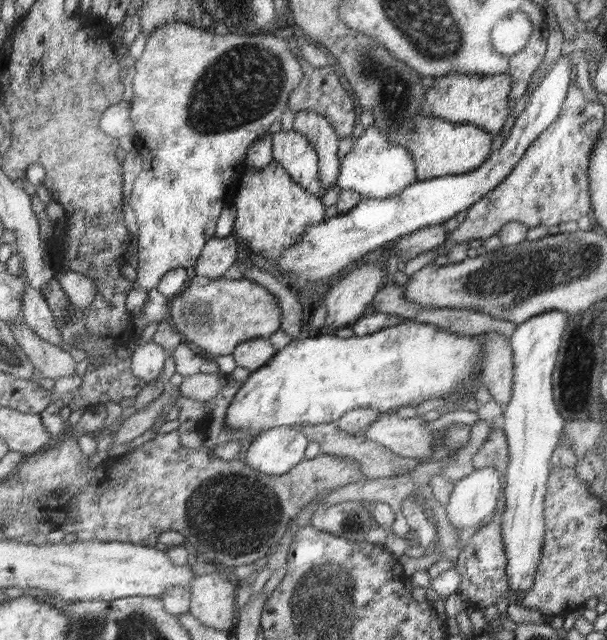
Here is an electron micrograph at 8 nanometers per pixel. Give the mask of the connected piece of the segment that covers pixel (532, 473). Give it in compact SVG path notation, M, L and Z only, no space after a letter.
M552 310L517 325L517 330L508 337L509 347L512 351L513 387L511 387L511 401L499 418L498 425L505 433L510 460L505 466L505 480L502 490L505 494L505 505L500 531L503 544L506 547L506 575L510 581L510 592L519 595L527 593L533 586L534 576L542 557L546 531L544 500L548 491L550 472L553 470L550 462L553 460L554 450L560 444L565 423L561 415L562 412L559 412L558 404L553 401L555 398L553 377L555 366L557 366L557 354L561 350L565 325L567 325L567 313Z

